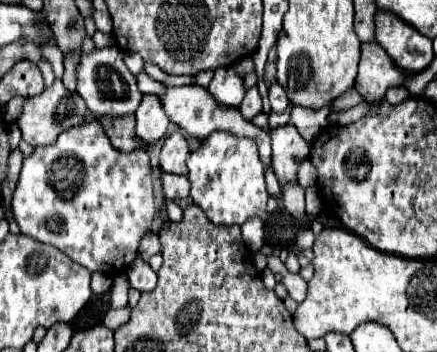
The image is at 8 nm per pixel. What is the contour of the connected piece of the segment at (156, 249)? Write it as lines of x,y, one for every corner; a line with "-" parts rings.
148,233
146,239
142,239
142,245
140,245
140,255
144,257
144,253
148,255
160,255
162,249
160,249
160,239
156,233

